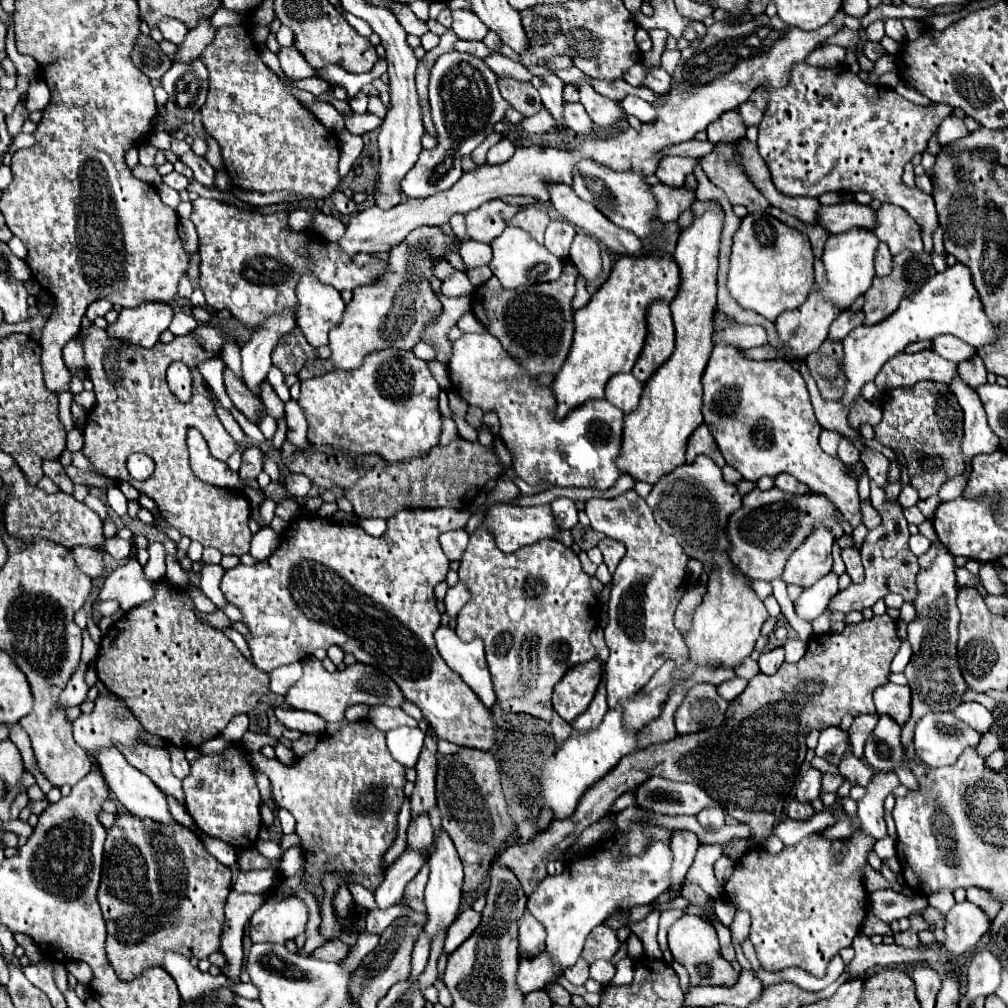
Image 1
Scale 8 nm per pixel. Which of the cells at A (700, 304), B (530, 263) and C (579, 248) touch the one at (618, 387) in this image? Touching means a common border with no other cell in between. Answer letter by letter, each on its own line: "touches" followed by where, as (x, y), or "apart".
A: touches (638, 401)
B: apart
C: apart

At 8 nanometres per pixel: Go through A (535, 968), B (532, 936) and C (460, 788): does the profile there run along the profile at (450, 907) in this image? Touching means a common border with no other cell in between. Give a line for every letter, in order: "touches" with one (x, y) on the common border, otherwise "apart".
A: apart
B: apart
C: touches (459, 859)

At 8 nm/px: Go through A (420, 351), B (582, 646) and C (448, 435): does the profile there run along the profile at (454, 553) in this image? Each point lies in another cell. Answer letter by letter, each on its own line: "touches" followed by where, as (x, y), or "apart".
A: apart
B: touches (465, 548)
C: apart

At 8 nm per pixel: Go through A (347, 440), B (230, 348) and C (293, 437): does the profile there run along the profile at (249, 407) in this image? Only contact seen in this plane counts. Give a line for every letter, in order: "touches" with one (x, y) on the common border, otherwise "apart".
A: apart
B: touches (233, 372)
C: apart

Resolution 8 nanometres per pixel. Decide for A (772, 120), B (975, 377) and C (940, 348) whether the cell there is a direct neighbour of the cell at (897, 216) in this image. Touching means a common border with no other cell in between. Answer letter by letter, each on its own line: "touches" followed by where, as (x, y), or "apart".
A: touches (911, 217)
B: apart
C: apart

